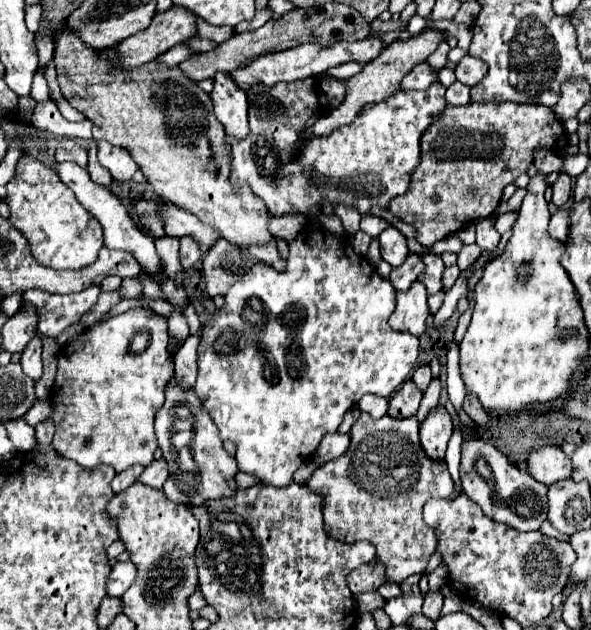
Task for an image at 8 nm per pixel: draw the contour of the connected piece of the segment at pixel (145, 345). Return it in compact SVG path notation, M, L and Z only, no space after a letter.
M130 309L100 325L90 327L72 345L66 345L58 353L58 375L54 381L54 449L76 461L82 467L94 469L96 465L112 465L116 473L130 465L150 465L156 451L154 415L164 405L164 389L172 377L172 355L168 353L166 319L148 309Z

